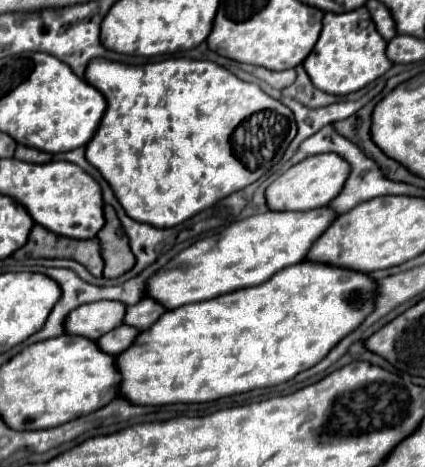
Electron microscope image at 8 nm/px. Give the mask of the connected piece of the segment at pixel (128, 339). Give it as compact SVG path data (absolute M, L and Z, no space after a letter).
M123 324L123 326L119 326L119 328L115 328L115 330L107 332L107 334L103 334L99 340L95 340L95 344L101 348L101 352L109 352L109 354L115 356L115 352L119 354L127 346L131 346L131 342L135 340L137 334L139 332L133 332L133 328L125 328L125 324Z

